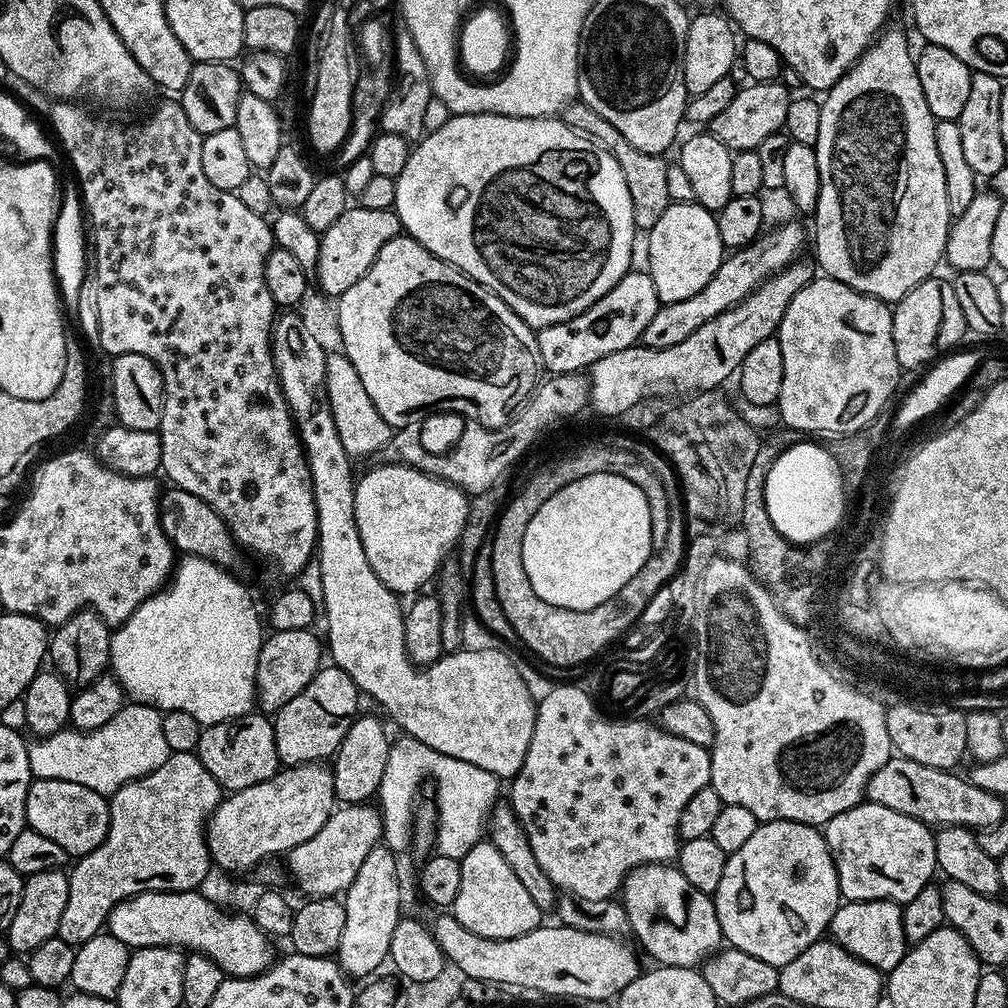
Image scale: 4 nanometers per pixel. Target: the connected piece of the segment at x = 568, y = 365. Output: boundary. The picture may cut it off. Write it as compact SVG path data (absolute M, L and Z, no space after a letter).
M629 270L621 280L598 302L594 302L582 314L554 326L546 326L536 332L538 354L545 373L554 376L570 376L591 369L598 358L615 354L617 350L637 347L641 343L646 325L658 314L661 303L658 290L654 290L652 275L646 270Z

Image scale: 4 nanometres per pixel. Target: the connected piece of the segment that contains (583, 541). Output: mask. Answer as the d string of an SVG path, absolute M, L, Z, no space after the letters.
M605 472L590 474L586 478L578 478L578 482L570 482L566 486L562 486L562 490L558 490L550 498L546 498L546 502L542 502L538 514L534 514L534 518L530 518L530 526L526 526L526 538L522 538L522 566L526 566L526 578L530 578L530 585L533 586L534 594L538 598L542 598L543 602L564 607L570 611L588 611L612 601L614 594L618 594L618 590L622 590L622 586L626 586L626 582L630 582L630 578L634 578L634 574L638 574L638 570L642 570L642 566L649 556L653 555L653 552L650 508L647 506L646 495L642 494L634 486L634 483L628 482L626 478Z

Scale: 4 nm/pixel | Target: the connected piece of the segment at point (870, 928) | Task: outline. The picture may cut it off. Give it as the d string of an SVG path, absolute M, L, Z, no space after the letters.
M849 900L836 909L830 925L831 939L840 944L854 958L877 968L881 974L887 974L902 962L906 951L906 941L902 934L901 905L892 900Z

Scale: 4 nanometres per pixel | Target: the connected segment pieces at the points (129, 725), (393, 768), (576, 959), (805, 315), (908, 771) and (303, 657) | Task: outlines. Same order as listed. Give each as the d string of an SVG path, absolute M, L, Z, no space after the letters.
M125 703L123 710L114 714L114 718L110 718L110 722L106 722L106 726L101 728L61 730L43 738L33 739L28 744L30 770L35 779L78 782L78 786L86 786L99 796L111 797L123 784L158 770L158 766L168 760L170 753L166 746L166 737L162 735L163 721L164 717L159 708L151 708L149 704Z
M401 735L399 739L391 741L378 793L380 817L384 823L383 843L397 854L409 851L412 818L418 807L416 795L420 792L420 783L427 776L432 776L436 783L435 851L441 856L460 860L485 835L486 825L500 800L501 777L490 774L490 770L482 770L479 766L470 766L470 762L462 762L462 758L438 754L438 750L430 750L430 746L418 742L413 736Z
M444 910L430 920L432 936L442 946L444 959L461 972L461 977L482 982L502 982L538 990L541 997L569 996L572 1000L608 1000L618 996L639 976L642 966L623 939L577 928L541 926L518 938L482 938L466 930L451 911Z
M823 274L817 275L786 306L786 314L782 318L778 329L778 339L782 346L782 390L778 407L780 409L780 419L787 427L798 431L801 434L807 432L834 432L833 434L847 434L857 432L867 427L875 418L885 411L884 403L891 398L892 394L897 391L896 384L902 371L898 358L894 354L894 334L892 333L892 308L885 301L876 300L873 296L862 294L842 282Z
M894 754L870 778L864 787L867 803L886 806L889 810L898 810L910 818L920 820L929 826L942 828L970 828L979 830L994 826L1006 818L1004 812L1005 797L995 796L982 786L974 786L971 779L955 776L955 771L934 766L922 766L905 756Z
M306 628L273 631L265 639L258 654L256 675L256 704L261 713L275 714L279 708L286 706L286 702L290 702L290 698L294 698L294 694L302 694L302 690L306 690L306 682L310 682L310 678L314 678L314 674L321 668L322 640L314 633Z

